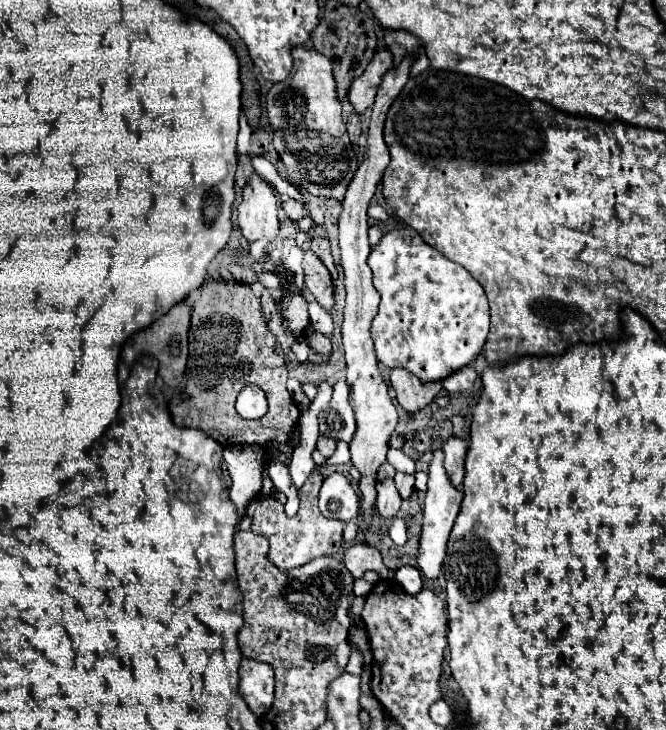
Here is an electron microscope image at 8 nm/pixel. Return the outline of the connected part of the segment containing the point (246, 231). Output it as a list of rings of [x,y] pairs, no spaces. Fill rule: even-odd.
[[[258,174],[248,178],[244,198],[238,206],[238,226],[248,242],[278,236],[278,210],[272,186]]]

